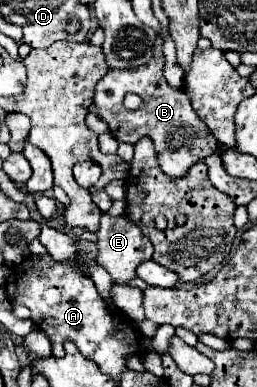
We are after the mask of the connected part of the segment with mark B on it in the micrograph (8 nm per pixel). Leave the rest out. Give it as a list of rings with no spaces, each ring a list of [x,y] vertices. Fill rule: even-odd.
[[[157,38],[155,54],[151,58],[149,66],[141,66],[137,70],[109,70],[97,82],[93,104],[95,104],[99,118],[107,122],[107,126],[117,142],[135,144],[141,136],[153,138],[155,150],[157,150],[157,162],[159,162],[161,170],[167,176],[177,178],[181,174],[187,174],[191,164],[199,162],[203,158],[203,154],[221,152],[221,150],[219,150],[219,142],[213,138],[213,134],[209,134],[209,128],[205,126],[205,122],[201,122],[201,118],[191,108],[187,94],[183,90],[171,88],[167,84],[167,80],[163,76],[161,46],[163,46],[163,38]],[[127,92],[135,92],[143,98],[143,104],[139,110],[127,110],[123,106],[123,96]],[[173,140],[177,144],[175,148],[171,146]]]

